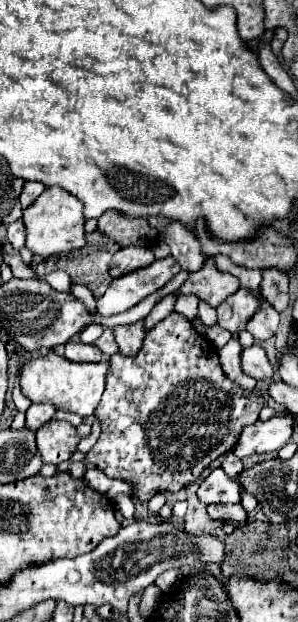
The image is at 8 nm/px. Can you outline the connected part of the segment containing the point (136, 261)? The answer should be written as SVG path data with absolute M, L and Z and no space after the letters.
M125 247L113 255L111 265L109 265L109 275L121 277L121 275L127 275L135 269L147 267L153 261L155 261L155 257L149 247Z

